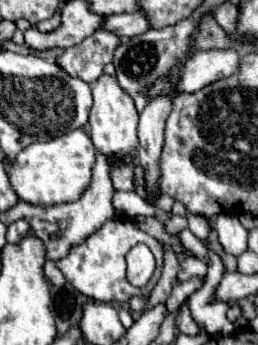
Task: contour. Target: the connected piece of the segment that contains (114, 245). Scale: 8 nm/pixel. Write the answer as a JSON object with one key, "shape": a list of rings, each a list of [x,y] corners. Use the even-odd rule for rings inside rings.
{"shape":[[[111,218],[97,232],[93,232],[85,242],[81,242],[77,248],[71,248],[69,256],[65,260],[57,262],[57,268],[65,274],[67,282],[87,298],[93,298],[97,302],[127,302],[133,296],[147,298],[151,294],[151,290],[155,288],[155,284],[159,280],[161,268],[163,268],[163,250],[161,250],[161,244],[153,236],[135,228],[135,224],[131,220],[113,220]],[[139,242],[147,244],[157,260],[157,268],[155,268],[151,280],[143,288],[131,286],[125,278],[125,254],[129,252],[129,248],[133,248]]]}

